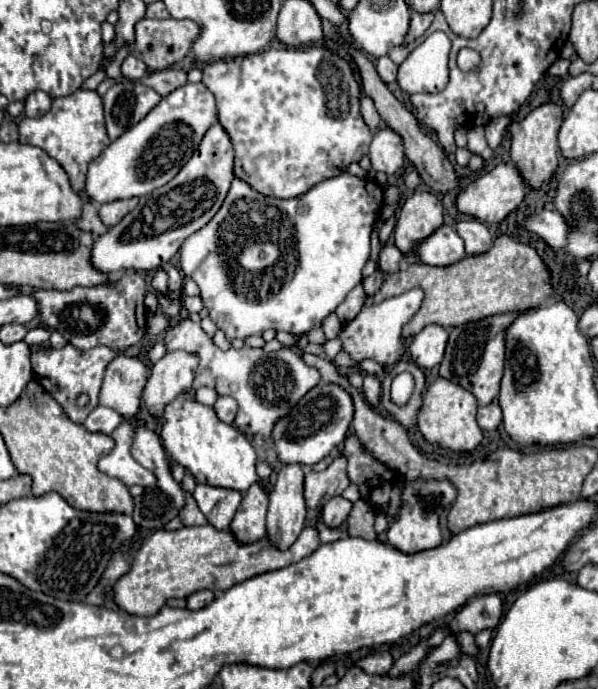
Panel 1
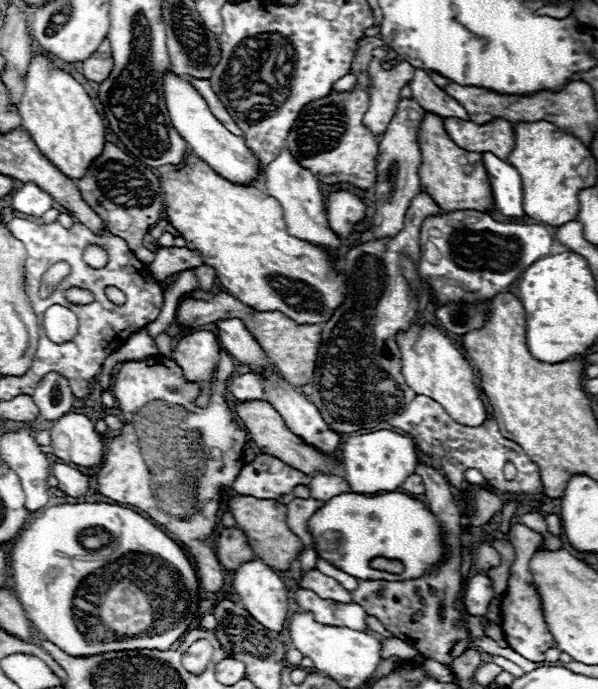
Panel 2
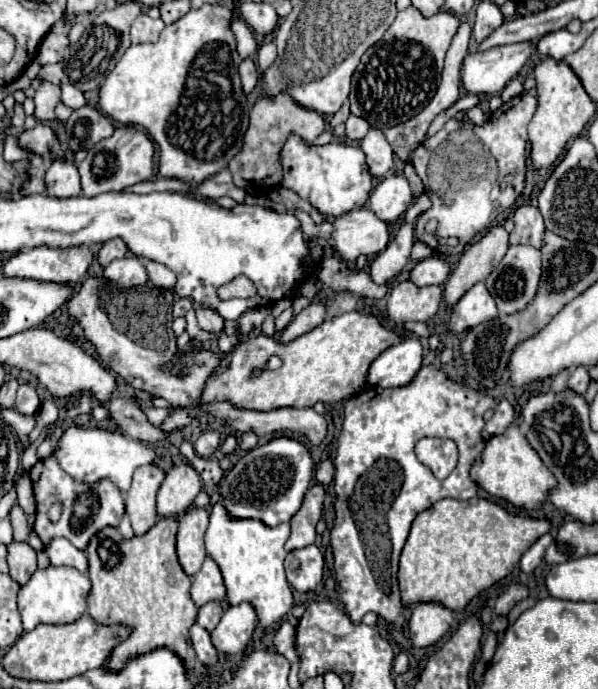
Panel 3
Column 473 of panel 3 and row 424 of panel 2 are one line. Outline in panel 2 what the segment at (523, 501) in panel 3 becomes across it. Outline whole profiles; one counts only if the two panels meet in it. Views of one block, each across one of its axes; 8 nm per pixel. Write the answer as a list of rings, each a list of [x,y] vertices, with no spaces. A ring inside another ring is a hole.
[[[412,322],[408,330],[396,334],[396,344],[400,346],[404,380],[416,394],[424,394],[440,402],[442,408],[460,424],[478,426],[486,420],[486,406],[480,400],[472,366],[438,326],[430,322],[418,326],[416,322]]]

